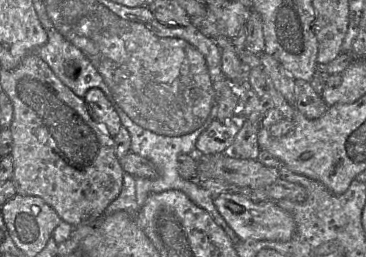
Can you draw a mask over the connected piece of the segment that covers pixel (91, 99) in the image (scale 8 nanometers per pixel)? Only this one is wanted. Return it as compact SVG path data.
M99 88L89 89L83 97L92 119L114 138L121 128L120 118Z

